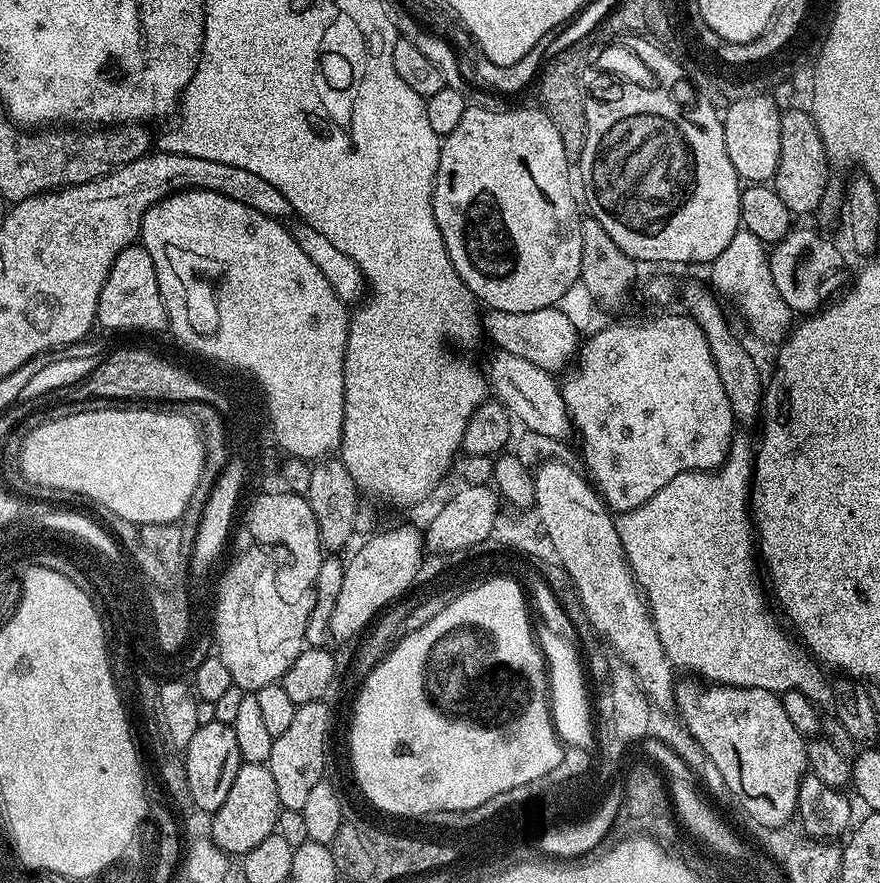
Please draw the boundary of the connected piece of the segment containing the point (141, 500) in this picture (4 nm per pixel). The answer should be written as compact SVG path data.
M113 406L110 409L97 412L82 412L72 417L59 418L58 421L47 422L39 426L26 437L24 444L18 450L20 468L24 471L23 479L30 483L42 483L44 486L57 487L60 490L70 491L77 497L85 496L96 504L101 504L112 516L120 516L134 524L174 524L188 511L189 504L193 503L193 496L199 486L200 475L204 468L204 438L201 429L195 421L184 415L180 410L175 412L155 412L152 406Z

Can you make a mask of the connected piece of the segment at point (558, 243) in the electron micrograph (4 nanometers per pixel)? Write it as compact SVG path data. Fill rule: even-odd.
M469 106L462 114L462 119L458 121L458 126L454 126L454 130L450 130L450 134L443 137L436 171L436 184L432 187L434 218L438 222L442 242L446 246L454 270L481 305L488 304L484 306L489 309L497 308L503 312L533 312L551 308L561 303L560 299L571 290L572 283L575 285L579 281L582 266L582 230L580 229L582 213L576 209L572 188L574 189L574 180L570 175L566 150L562 150L562 137L558 134L558 126L554 126L554 122L550 122L548 115L539 107L491 112L488 108Z

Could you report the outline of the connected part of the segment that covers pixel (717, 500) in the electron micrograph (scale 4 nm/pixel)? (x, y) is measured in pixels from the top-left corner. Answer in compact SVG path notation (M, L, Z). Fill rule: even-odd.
M740 438L733 439L732 447L728 450L728 458L719 468L711 472L683 472L678 478L670 478L654 498L650 498L642 506L633 508L630 512L621 512L615 517L616 529L624 547L624 558L628 567L632 569L637 585L646 597L652 621L658 630L658 638L666 650L668 660L677 669L685 668L688 672L696 672L706 678L705 681L715 684L726 684L736 688L766 689L767 692L783 694L788 691L803 692L815 704L822 704L826 696L832 692L831 684L820 671L816 670L815 663L807 664L800 657L801 649L788 641L788 636L776 625L776 620L770 613L764 612L764 596L756 585L756 568L752 565L752 552L754 556L754 524L750 519L750 493L752 491L752 470L754 467L754 452L748 444Z

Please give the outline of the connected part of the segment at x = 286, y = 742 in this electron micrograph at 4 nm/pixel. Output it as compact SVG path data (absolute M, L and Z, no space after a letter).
M318 700L299 705L288 729L273 739L267 765L270 774L274 774L274 786L278 786L281 809L300 812L313 786L325 779L324 755L328 752L328 727L332 724L332 712L326 705Z

